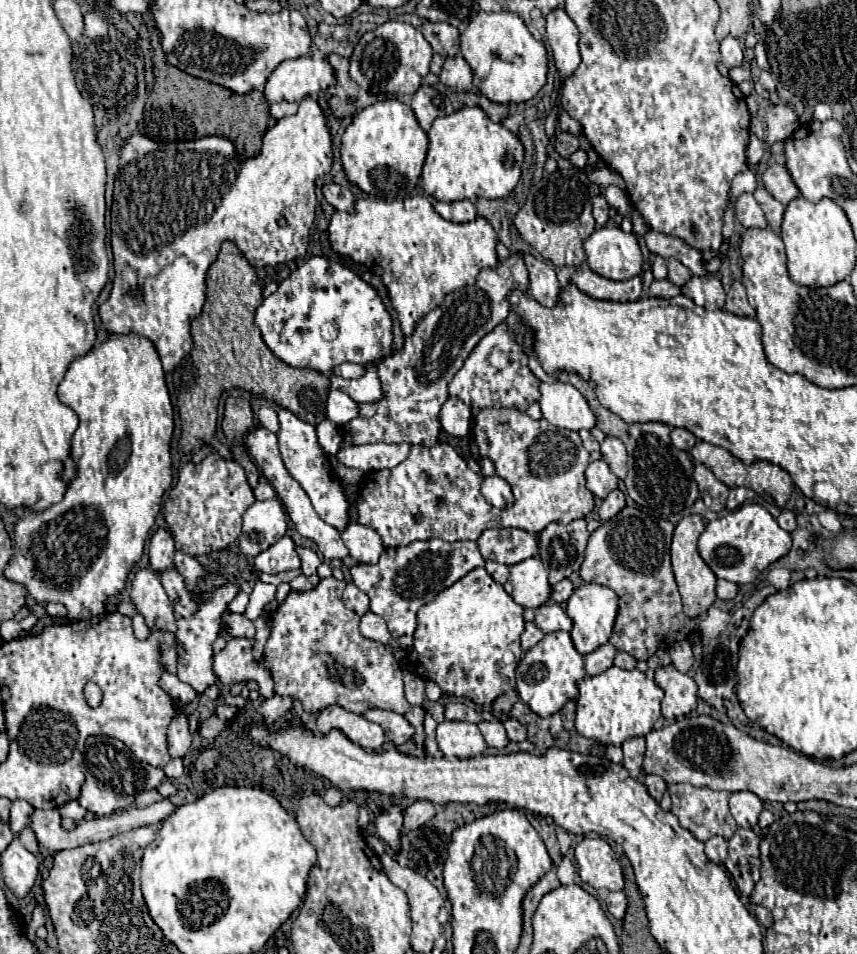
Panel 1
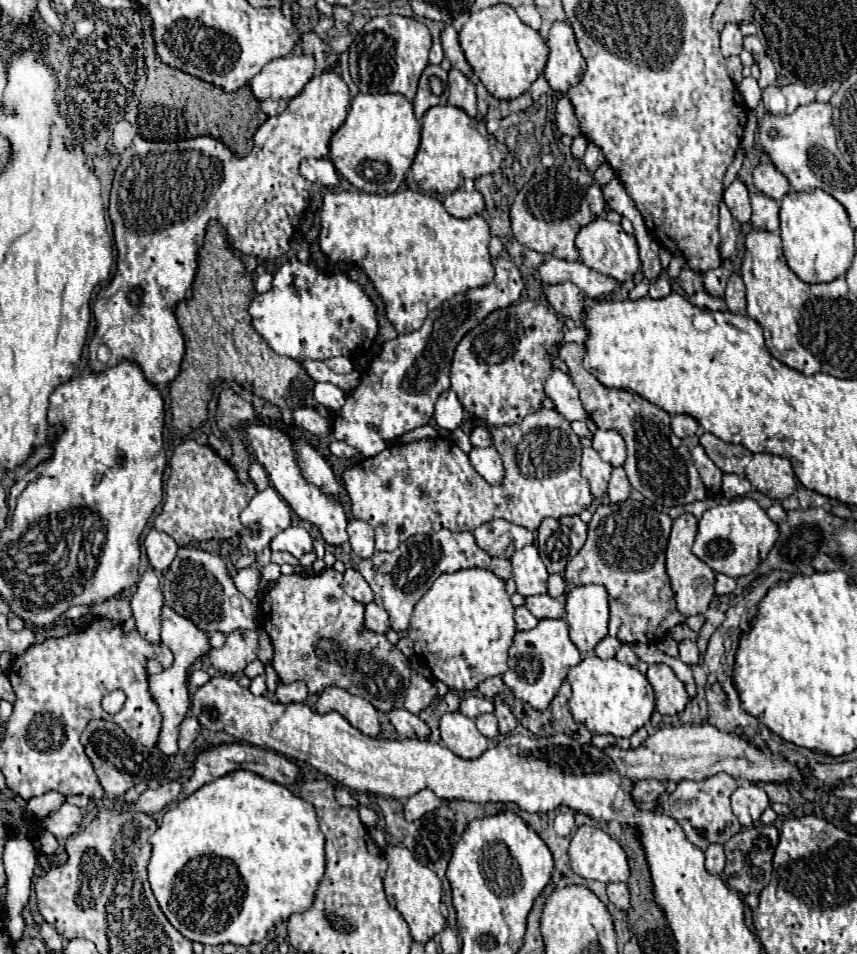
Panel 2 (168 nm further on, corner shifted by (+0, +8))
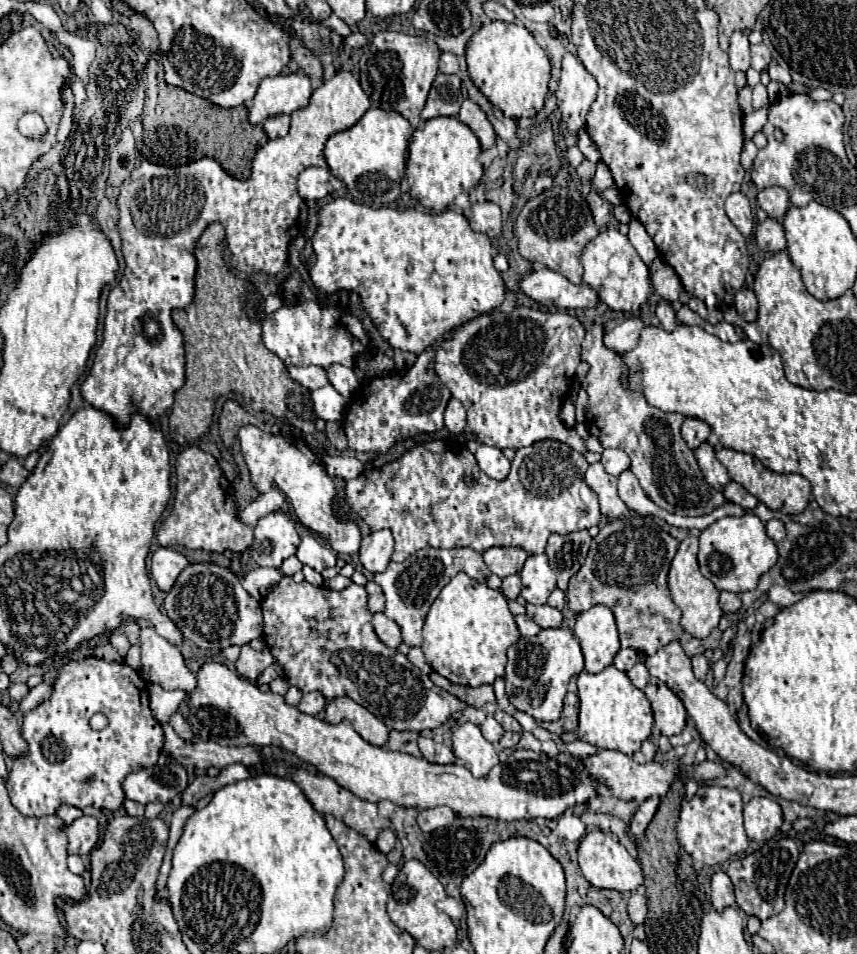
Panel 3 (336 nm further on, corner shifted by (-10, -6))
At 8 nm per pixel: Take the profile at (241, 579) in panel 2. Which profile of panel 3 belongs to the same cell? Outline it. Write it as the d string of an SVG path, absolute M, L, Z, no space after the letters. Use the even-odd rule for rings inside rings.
M258 567L254 571L250 571L244 581L242 587L246 587L246 591L250 591L250 595L254 595L254 599L264 599L266 591L270 587L274 587L274 583L278 583L282 579L282 571L274 569L274 567Z

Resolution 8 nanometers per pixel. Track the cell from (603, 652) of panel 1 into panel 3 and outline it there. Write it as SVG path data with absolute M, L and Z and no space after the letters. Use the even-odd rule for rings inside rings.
M620 649L616 659L614 659L614 667L620 669L620 671L630 671L640 661L642 661L642 657L640 657L638 651L634 651L634 649Z

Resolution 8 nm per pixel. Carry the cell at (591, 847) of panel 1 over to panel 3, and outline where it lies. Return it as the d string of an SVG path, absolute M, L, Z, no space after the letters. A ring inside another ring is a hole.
M600 829L590 831L582 837L578 845L578 865L584 873L584 877L600 889L616 889L616 891L636 891L644 883L644 875L640 869L640 863L626 851L622 843L612 839L610 835L602 833Z

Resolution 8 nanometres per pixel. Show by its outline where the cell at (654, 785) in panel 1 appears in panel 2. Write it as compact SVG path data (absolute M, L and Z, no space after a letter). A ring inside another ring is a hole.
M644 779L644 781L636 781L634 789L632 789L632 797L646 809L646 807L654 807L654 801L658 799L658 795L664 793L664 785L658 779Z

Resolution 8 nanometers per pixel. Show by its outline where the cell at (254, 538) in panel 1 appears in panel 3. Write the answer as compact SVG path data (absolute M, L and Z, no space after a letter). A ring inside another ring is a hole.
M274 511L262 517L254 529L250 555L260 567L280 567L284 559L292 557L300 545L290 513Z

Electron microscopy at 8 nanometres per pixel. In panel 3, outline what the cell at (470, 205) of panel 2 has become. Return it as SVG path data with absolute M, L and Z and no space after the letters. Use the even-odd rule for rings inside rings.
M484 201L484 203L474 203L472 213L470 213L470 225L474 231L488 235L490 239L498 237L502 231L502 217L500 217L500 207Z

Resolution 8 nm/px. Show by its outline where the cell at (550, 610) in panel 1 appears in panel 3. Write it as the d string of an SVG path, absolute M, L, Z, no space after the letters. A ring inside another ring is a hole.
M526 605L526 615L530 619L534 619L540 627L548 629L548 627L560 627L562 625L562 613L550 605Z

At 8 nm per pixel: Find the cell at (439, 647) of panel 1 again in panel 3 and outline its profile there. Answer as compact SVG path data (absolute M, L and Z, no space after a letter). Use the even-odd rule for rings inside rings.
M456 573L450 579L450 583L440 591L436 601L432 603L432 607L426 615L423 637L422 651L426 655L426 661L432 665L432 669L436 673L450 679L452 683L478 687L482 683L494 683L496 677L502 677L502 671L506 667L506 651L510 645L514 645L518 641L520 633L518 633L514 615L508 609L506 597L500 591L482 585L480 581L468 577L466 573Z

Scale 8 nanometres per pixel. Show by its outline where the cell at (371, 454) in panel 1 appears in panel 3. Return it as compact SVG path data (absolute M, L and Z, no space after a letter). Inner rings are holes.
M328 455L324 457L324 467L330 477L340 477L346 481L356 479L364 471L364 463L352 455Z

